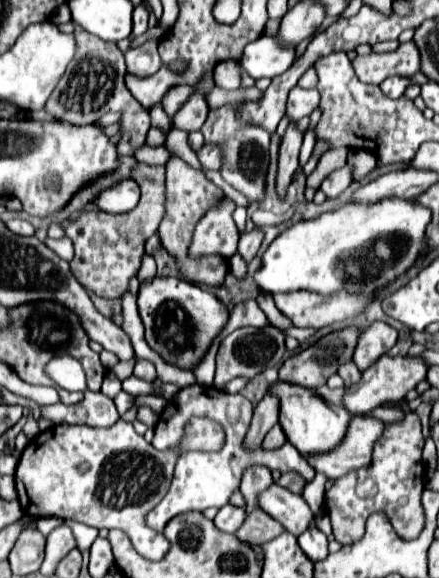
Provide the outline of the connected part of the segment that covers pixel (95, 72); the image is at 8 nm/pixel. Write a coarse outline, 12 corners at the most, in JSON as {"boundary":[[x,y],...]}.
{"boundary":[[75,29],[77,55],[45,111],[71,125],[119,113],[117,151],[145,143],[149,113],[115,43]]}

